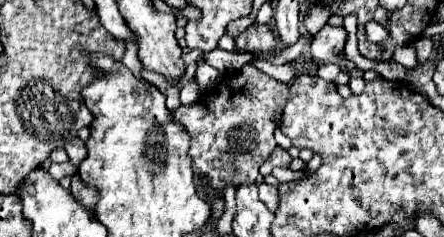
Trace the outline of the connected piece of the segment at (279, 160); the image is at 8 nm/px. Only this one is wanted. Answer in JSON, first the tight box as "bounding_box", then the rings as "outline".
{"bounding_box":[260,148,292,176],"outline":[[[278,148],[278,152],[274,152],[274,156],[270,156],[270,160],[266,162],[266,164],[262,164],[262,168],[260,168],[260,174],[262,176],[268,176],[276,166],[282,166],[282,168],[290,168],[290,162],[292,162],[292,158],[290,158],[290,154],[286,152],[286,150],[282,150],[282,148]]]}

